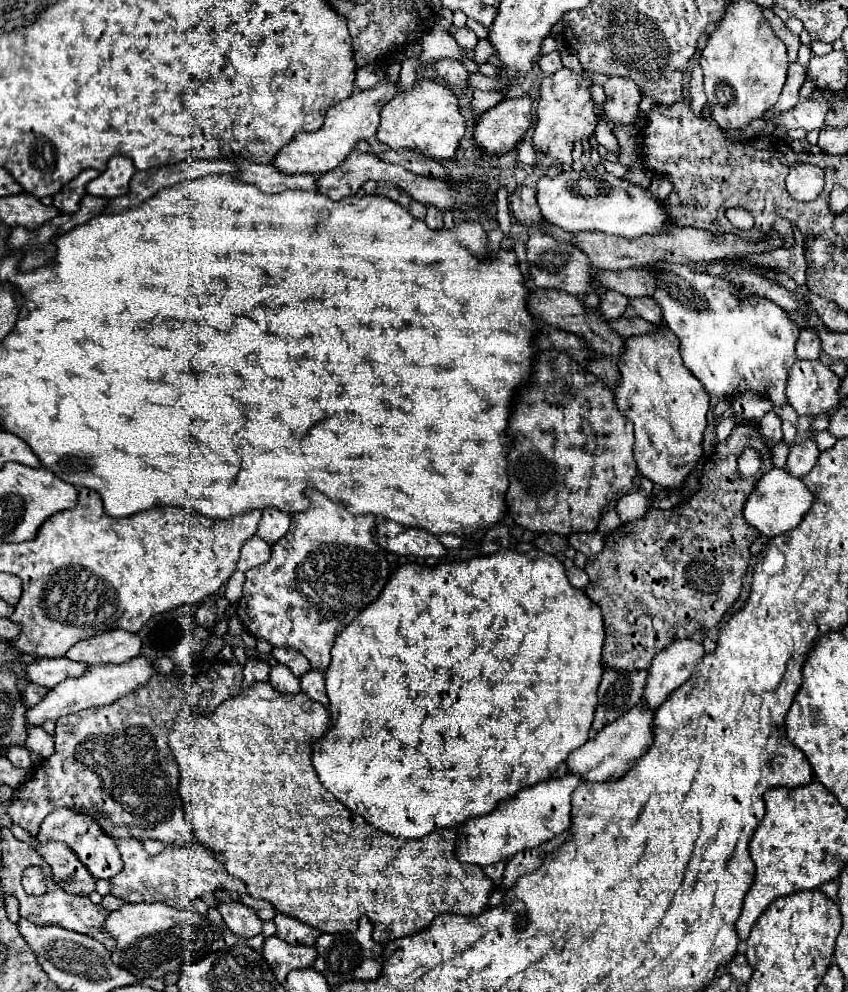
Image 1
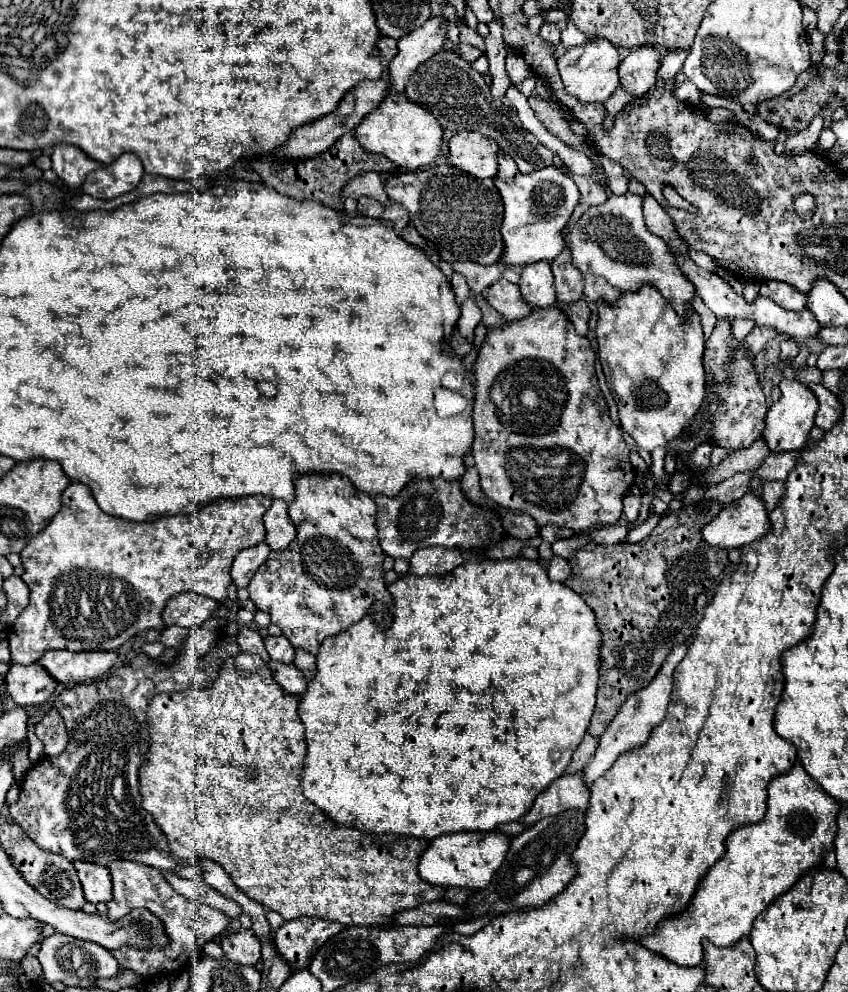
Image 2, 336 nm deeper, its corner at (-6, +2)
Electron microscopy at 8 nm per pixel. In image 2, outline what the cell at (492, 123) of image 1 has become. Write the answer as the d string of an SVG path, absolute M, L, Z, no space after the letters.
M460 131L450 139L450 163L466 173L486 179L498 173L498 143L476 131Z

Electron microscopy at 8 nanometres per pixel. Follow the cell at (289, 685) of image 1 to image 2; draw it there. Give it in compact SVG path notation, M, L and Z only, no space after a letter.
M268 661L268 667L276 679L276 683L286 689L292 695L302 695L308 687L308 683L304 681L304 675L296 669L296 665L284 665L278 661Z

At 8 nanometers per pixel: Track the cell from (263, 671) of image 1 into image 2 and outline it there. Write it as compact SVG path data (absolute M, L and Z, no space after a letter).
M244 627L244 629L240 629L240 633L238 633L236 641L238 641L238 645L240 645L240 649L242 649L242 651L262 655L262 659L264 659L266 663L270 661L270 657L266 655L266 649L264 649L264 641L262 641L262 637L260 637L260 633L258 633L258 631Z

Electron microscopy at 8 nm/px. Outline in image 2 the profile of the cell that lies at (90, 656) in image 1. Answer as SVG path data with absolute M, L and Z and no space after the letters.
M48 651L38 661L44 669L60 683L72 683L86 679L98 679L108 673L114 665L118 653L116 651Z

